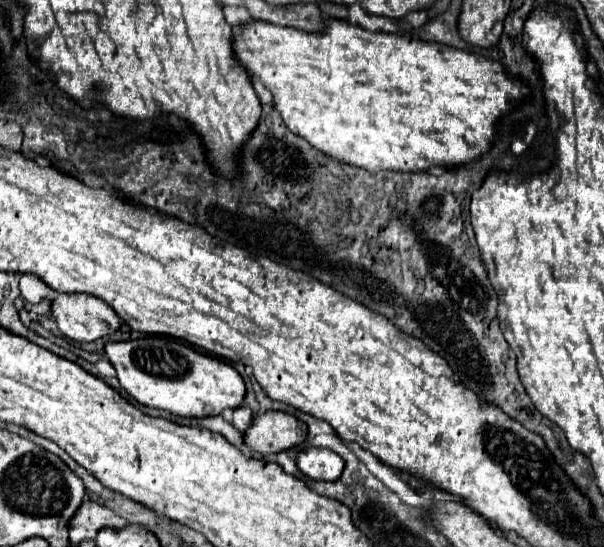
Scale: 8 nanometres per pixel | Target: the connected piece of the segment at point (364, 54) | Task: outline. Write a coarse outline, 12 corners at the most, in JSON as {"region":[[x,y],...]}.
{"region":[[337,18],[253,20],[285,126],[367,172],[459,166],[527,90]]}

